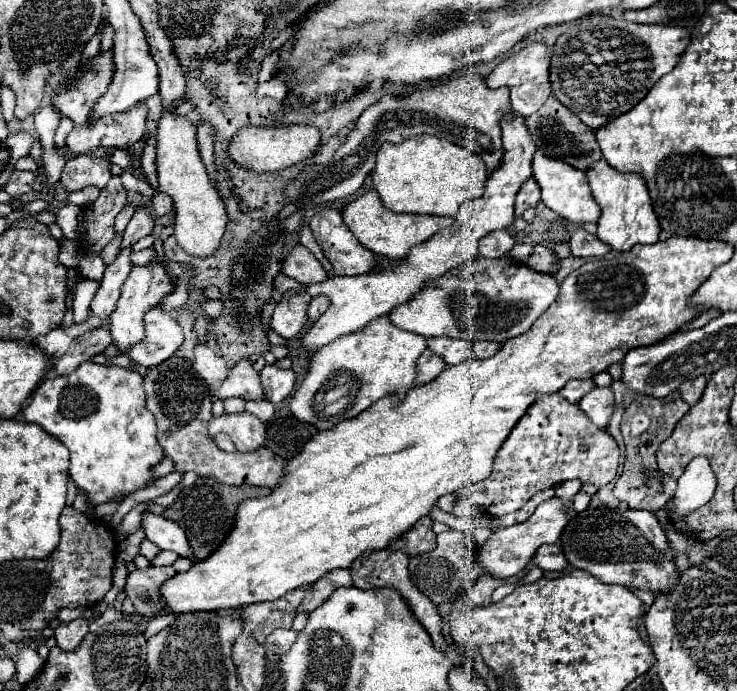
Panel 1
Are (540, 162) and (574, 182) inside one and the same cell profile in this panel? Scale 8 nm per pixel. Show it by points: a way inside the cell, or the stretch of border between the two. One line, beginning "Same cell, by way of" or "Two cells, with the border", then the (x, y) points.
Same cell, by way of (557, 171)

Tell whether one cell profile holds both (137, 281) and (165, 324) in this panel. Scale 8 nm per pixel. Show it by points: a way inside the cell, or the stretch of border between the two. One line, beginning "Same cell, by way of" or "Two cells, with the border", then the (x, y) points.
Two cells, with the border (127, 354), (135, 345), (141, 344), (141, 341), (145, 338), (143, 321), (145, 313), (151, 307), (162, 304)

